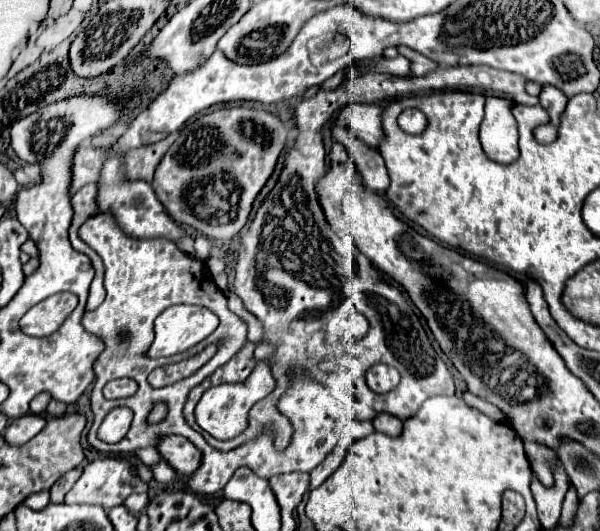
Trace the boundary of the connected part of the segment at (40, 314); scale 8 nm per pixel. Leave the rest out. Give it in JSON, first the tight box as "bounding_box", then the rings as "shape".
{"bounding_box":[20,293,78,337],"shape":[[[58,293],[40,301],[20,319],[20,329],[32,337],[52,335],[65,320],[65,305],[74,305],[74,301],[78,299],[72,293]]]}

